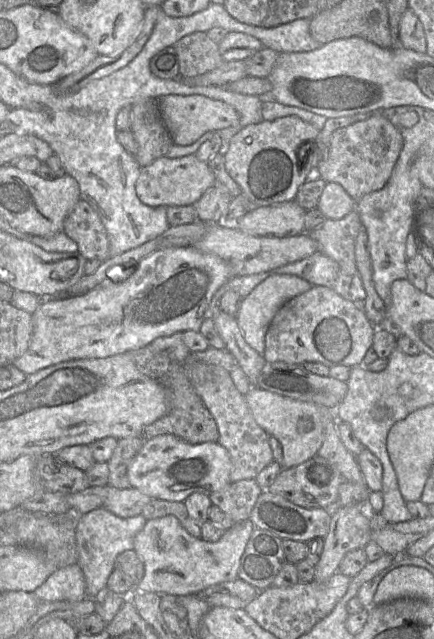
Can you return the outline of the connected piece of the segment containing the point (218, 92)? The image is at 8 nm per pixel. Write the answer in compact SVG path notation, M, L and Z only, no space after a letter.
M196 86L196 91L199 91L199 95L209 95L209 98L211 99L219 100L231 105L238 113L238 121L235 125L216 131L219 133L222 139L221 150L219 152L223 153L223 156L228 148L231 138L236 133L238 133L243 127L247 125L260 123L262 120L264 120L262 116L263 97L232 92L229 91L225 86Z

